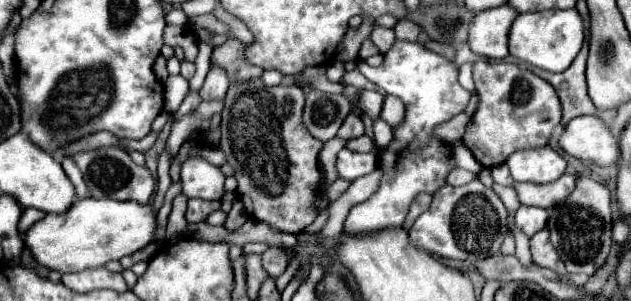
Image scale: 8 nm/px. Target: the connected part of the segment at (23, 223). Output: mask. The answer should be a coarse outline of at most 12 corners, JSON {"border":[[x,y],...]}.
{"border":[[26,209],[18,221],[18,233],[24,233],[44,213]]}

